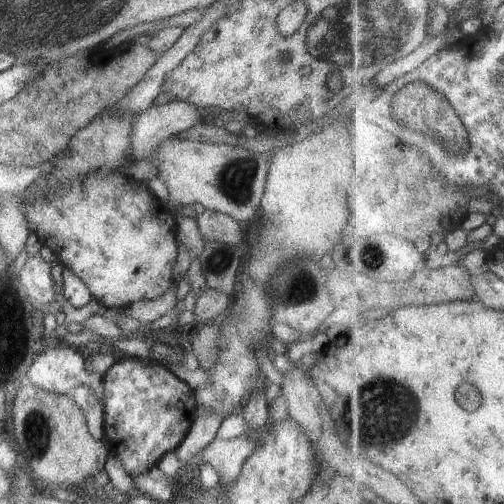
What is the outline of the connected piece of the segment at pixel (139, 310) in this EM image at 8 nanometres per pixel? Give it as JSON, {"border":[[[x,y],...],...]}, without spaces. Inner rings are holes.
{"border":[[[172,283],[171,288],[162,296],[136,302],[126,307],[124,312],[128,317],[135,318],[141,323],[152,323],[174,309],[177,302],[177,284]]]}

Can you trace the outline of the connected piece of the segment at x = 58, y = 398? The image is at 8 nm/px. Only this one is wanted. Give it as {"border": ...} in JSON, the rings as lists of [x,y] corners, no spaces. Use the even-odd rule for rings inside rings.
{"border":[[[21,385],[11,405],[14,423],[14,435],[21,457],[26,461],[27,469],[35,482],[56,488],[72,488],[82,481],[90,481],[96,472],[105,468],[109,456],[108,448],[102,441],[96,440],[88,431],[85,415],[67,395],[56,395],[36,389],[31,385]]]}

